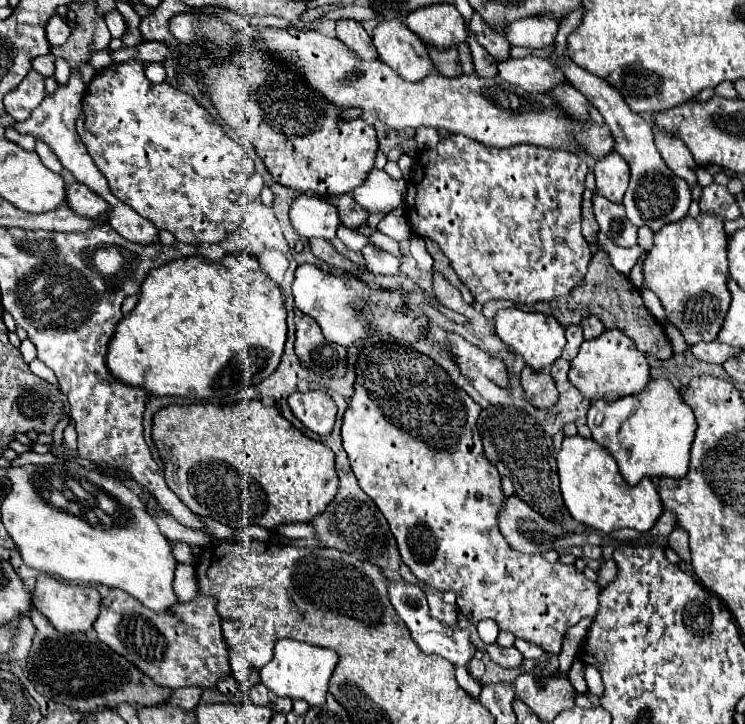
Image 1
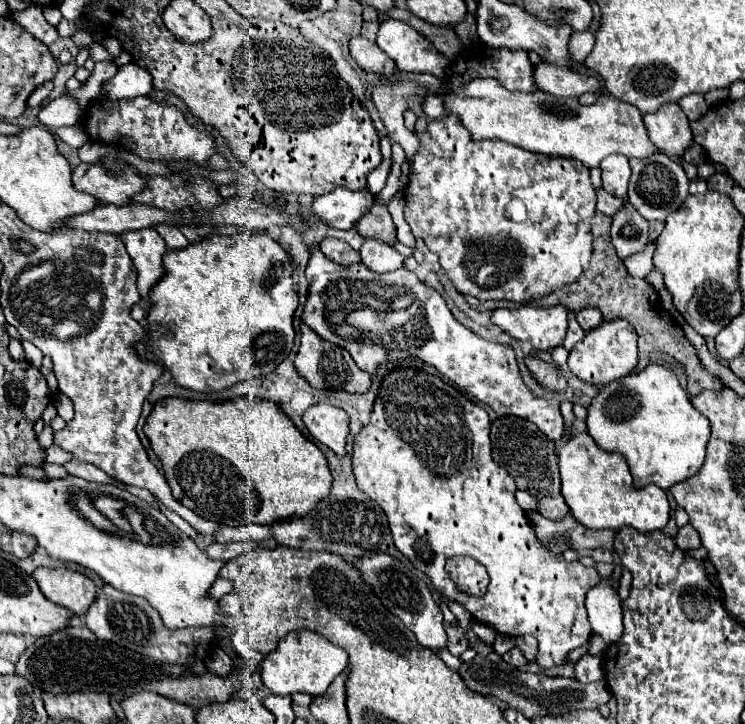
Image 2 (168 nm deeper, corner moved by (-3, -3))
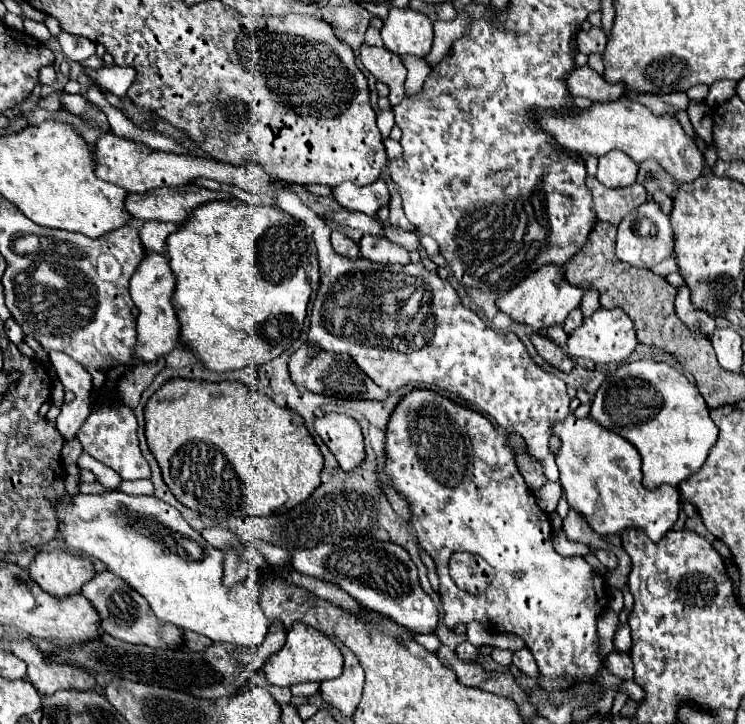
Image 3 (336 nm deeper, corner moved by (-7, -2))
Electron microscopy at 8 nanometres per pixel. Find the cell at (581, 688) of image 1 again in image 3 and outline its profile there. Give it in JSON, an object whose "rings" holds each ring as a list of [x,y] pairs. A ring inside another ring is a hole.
{"rings":[[[611,652],[605,660],[605,668],[623,680],[633,680],[633,674],[635,674],[631,666],[631,656],[621,652]]]}

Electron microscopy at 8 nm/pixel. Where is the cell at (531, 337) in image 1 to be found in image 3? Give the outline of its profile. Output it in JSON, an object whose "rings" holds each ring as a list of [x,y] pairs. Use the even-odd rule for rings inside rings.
{"rings":[[[541,266],[535,270],[535,274],[529,274],[529,278],[523,278],[519,286],[513,286],[507,290],[499,300],[497,308],[505,314],[509,314],[515,322],[531,326],[535,332],[543,332],[547,326],[563,324],[567,314],[579,306],[583,298],[583,290],[571,286],[567,278],[563,278],[563,266]]]}

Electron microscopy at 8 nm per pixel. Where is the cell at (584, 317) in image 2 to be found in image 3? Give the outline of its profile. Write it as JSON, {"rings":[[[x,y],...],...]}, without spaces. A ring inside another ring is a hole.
{"rings":[[[587,290],[587,292],[583,294],[581,304],[579,304],[579,308],[581,308],[581,312],[583,312],[585,318],[589,318],[599,306],[601,306],[601,304],[599,304],[599,292],[597,292],[597,290]]]}

